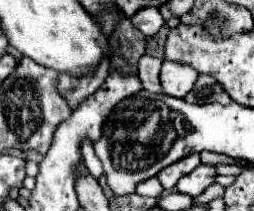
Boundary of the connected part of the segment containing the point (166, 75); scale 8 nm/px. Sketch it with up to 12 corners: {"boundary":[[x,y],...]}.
{"boundary":[[165,60],[161,88],[183,98],[195,84],[197,72],[187,64]]}

